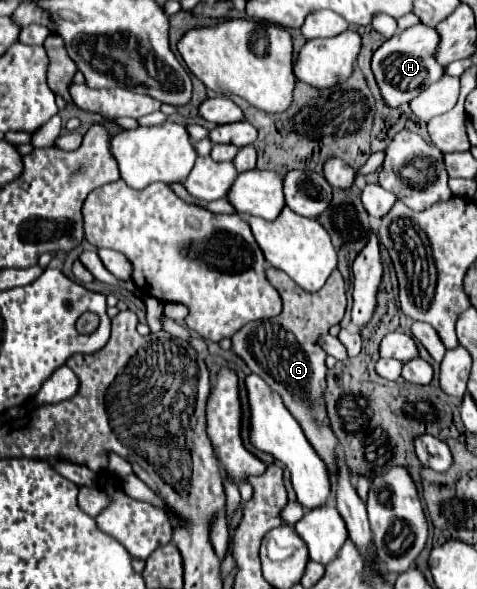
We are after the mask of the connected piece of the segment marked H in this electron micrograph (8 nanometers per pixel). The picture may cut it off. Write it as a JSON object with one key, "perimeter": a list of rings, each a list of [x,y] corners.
{"perimeter":[[[411,26],[407,30],[397,32],[391,40],[385,40],[371,58],[371,70],[375,74],[377,86],[381,90],[381,98],[385,106],[399,108],[405,102],[411,102],[421,90],[429,84],[443,78],[443,66],[439,66],[433,58],[437,48],[437,32],[427,26]]]}

